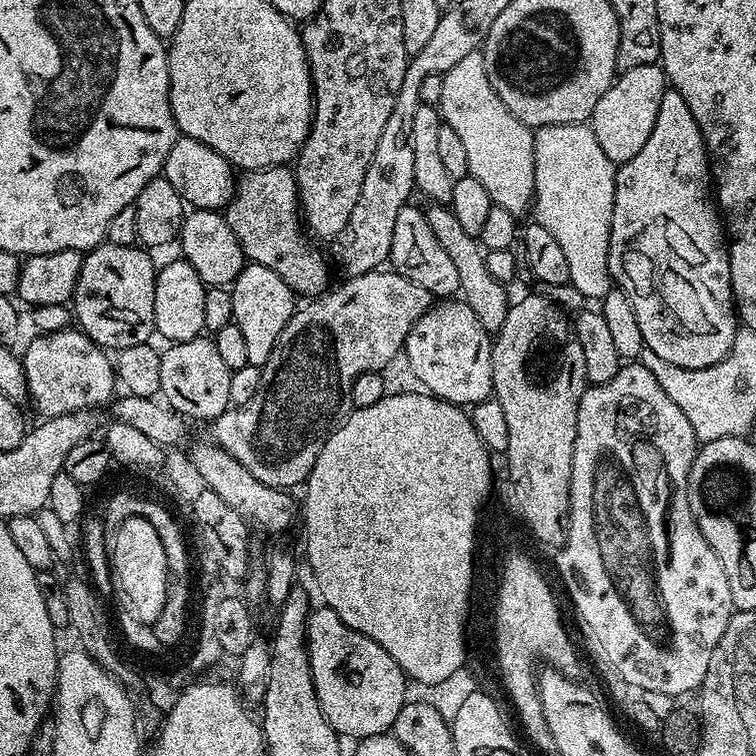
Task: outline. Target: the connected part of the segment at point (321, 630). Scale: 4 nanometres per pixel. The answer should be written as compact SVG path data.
M313 607L308 615L307 644L314 690L322 714L330 727L344 738L389 731L409 695L410 684L404 671L386 650L382 650L382 646L378 646L378 642L346 626L332 608L319 607Z

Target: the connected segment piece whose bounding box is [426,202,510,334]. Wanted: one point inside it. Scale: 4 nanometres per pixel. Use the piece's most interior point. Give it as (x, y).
(489, 299)

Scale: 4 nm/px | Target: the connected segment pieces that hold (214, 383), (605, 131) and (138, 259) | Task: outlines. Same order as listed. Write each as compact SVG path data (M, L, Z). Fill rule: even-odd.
M201 334L186 342L169 343L167 347L168 349L160 352L162 362L160 390L168 407L189 421L215 422L232 404L230 398L232 371L228 369L226 362L222 362L215 339Z
M659 63L646 66L634 66L634 70L619 73L612 81L610 90L598 98L598 106L594 106L594 114L590 127L594 138L598 138L598 146L602 146L602 154L610 158L617 166L630 162L642 146L646 146L646 138L654 130L654 122L658 122L658 106L662 106L662 94L666 90L664 69Z
M105 242L85 255L70 304L80 331L105 350L138 346L153 339L151 336L156 332L154 286L158 264L147 254L140 246L114 246Z

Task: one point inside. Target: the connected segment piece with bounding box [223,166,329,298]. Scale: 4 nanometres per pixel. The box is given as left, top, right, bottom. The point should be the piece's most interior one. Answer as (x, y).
(264, 212)

